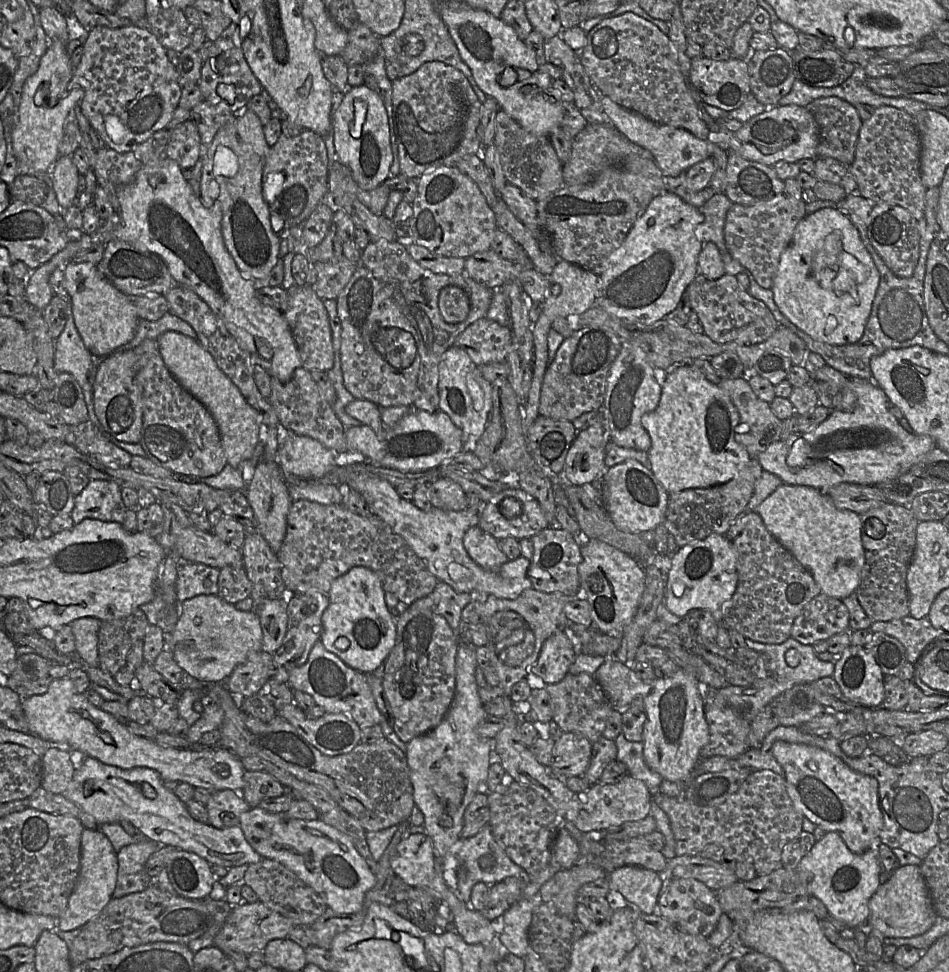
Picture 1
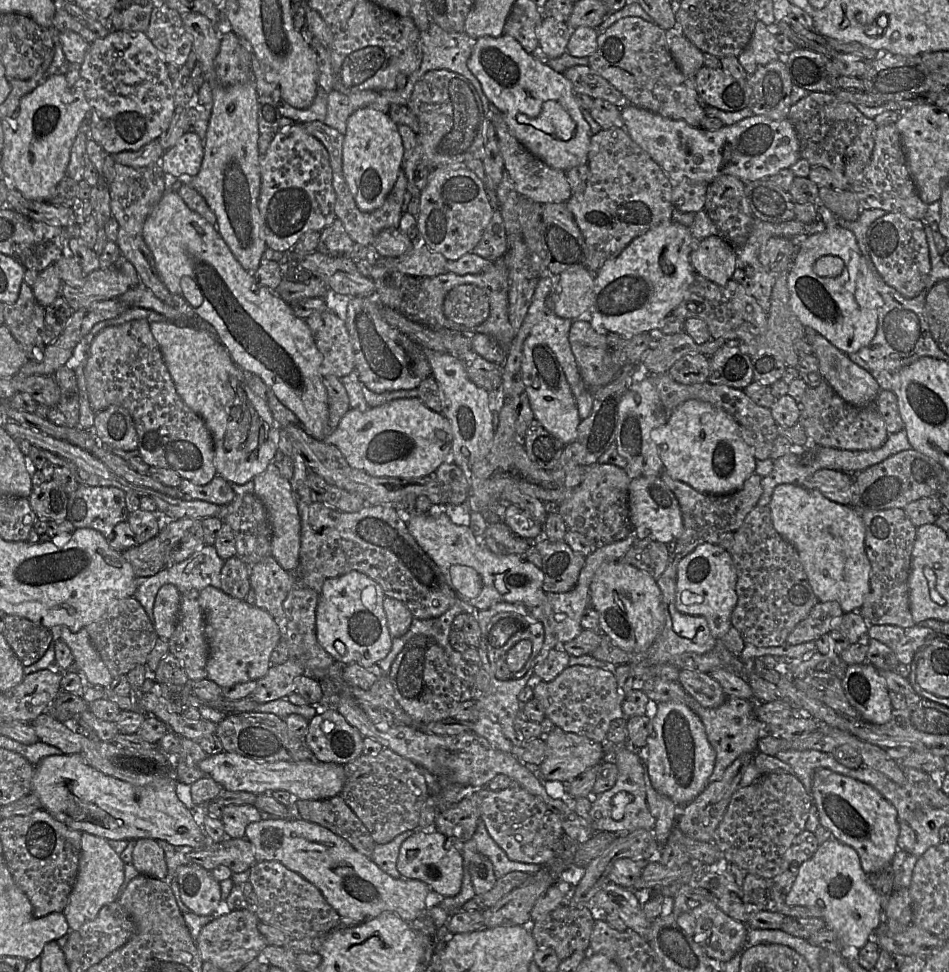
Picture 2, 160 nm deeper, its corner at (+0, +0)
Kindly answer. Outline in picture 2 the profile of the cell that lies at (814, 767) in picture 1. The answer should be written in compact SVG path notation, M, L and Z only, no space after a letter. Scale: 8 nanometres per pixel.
M819 769L812 779L811 797L818 811L820 825L827 828L833 838L857 852L866 874L891 864L898 849L897 812L875 788L830 770Z

